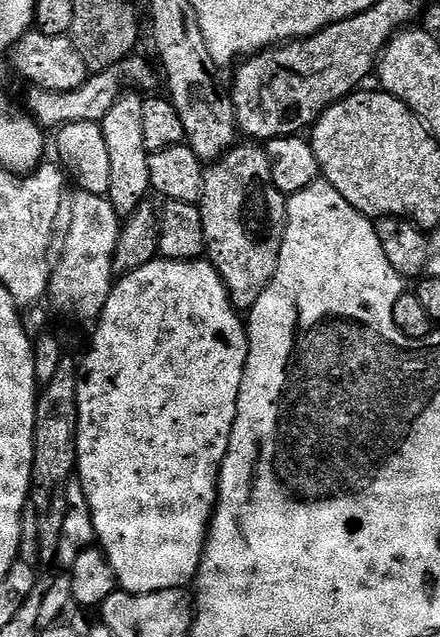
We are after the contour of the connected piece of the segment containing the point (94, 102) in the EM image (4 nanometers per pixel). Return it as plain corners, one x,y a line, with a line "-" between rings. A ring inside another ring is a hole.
132,55
102,73
92,74
73,92
51,92
49,90
33,92
34,94
29,99
30,110
28,109
28,112
37,124
47,131
55,131
75,122
99,123
106,117
107,111
111,111
114,103
121,100
126,87
136,87
143,91
143,79
147,79
150,73
152,73
150,65
145,64
144,59
138,55

